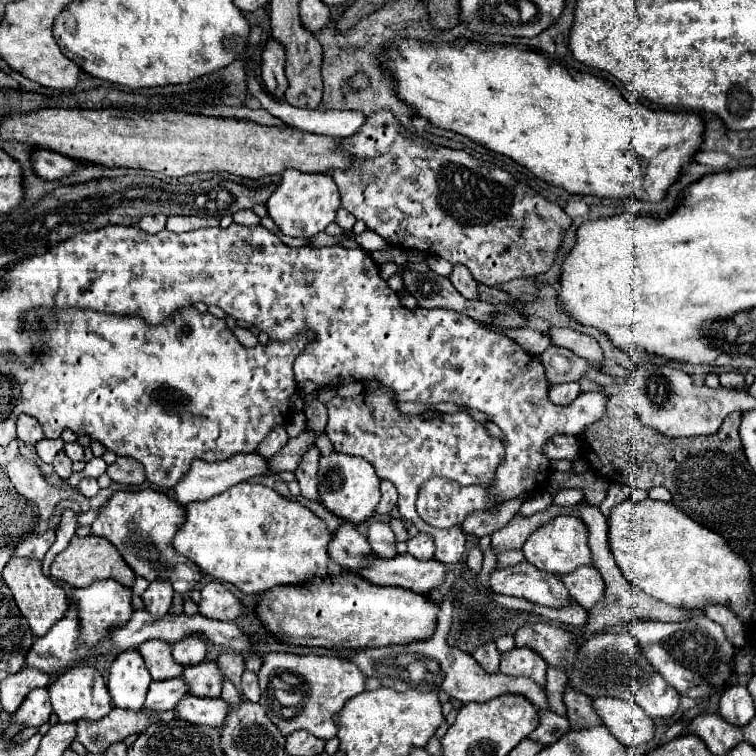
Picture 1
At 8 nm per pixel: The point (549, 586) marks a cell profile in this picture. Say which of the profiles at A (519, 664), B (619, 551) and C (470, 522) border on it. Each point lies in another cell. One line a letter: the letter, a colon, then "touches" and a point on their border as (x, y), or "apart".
A: apart
B: apart
C: apart

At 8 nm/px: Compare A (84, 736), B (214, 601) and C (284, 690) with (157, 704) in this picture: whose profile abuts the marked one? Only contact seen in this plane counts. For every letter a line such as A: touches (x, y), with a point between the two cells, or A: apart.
A: touches (156, 711)
B: apart
C: apart

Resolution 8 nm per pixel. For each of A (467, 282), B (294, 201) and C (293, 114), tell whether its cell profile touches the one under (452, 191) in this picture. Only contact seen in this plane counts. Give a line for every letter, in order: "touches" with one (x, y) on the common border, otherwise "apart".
A: touches (467, 270)
B: touches (337, 188)
C: touches (357, 131)

